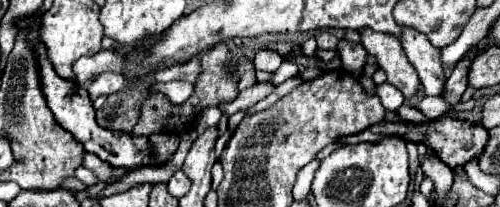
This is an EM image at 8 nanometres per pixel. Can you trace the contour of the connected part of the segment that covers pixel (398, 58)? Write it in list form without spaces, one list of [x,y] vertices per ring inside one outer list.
[[[362,28],[360,44],[366,48],[370,56],[378,60],[378,66],[388,74],[388,82],[394,84],[406,98],[410,98],[420,80],[396,36],[388,36],[386,32],[374,32],[372,28]]]

